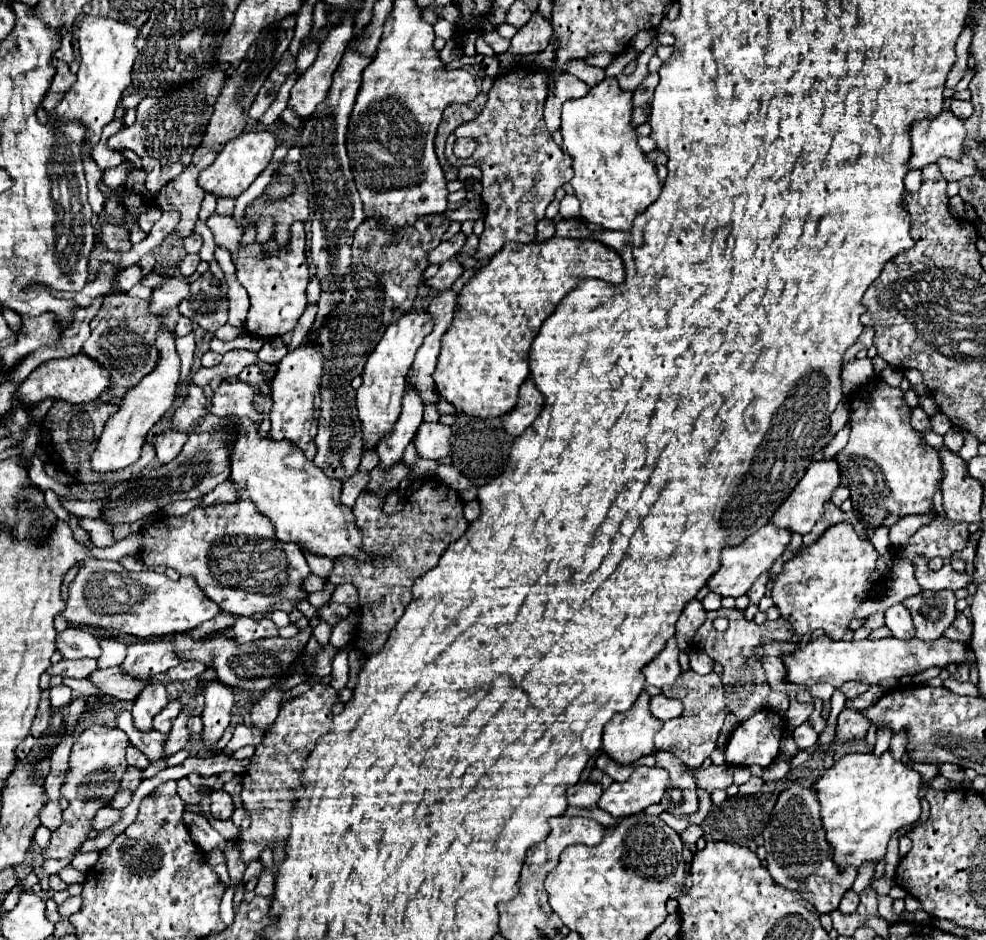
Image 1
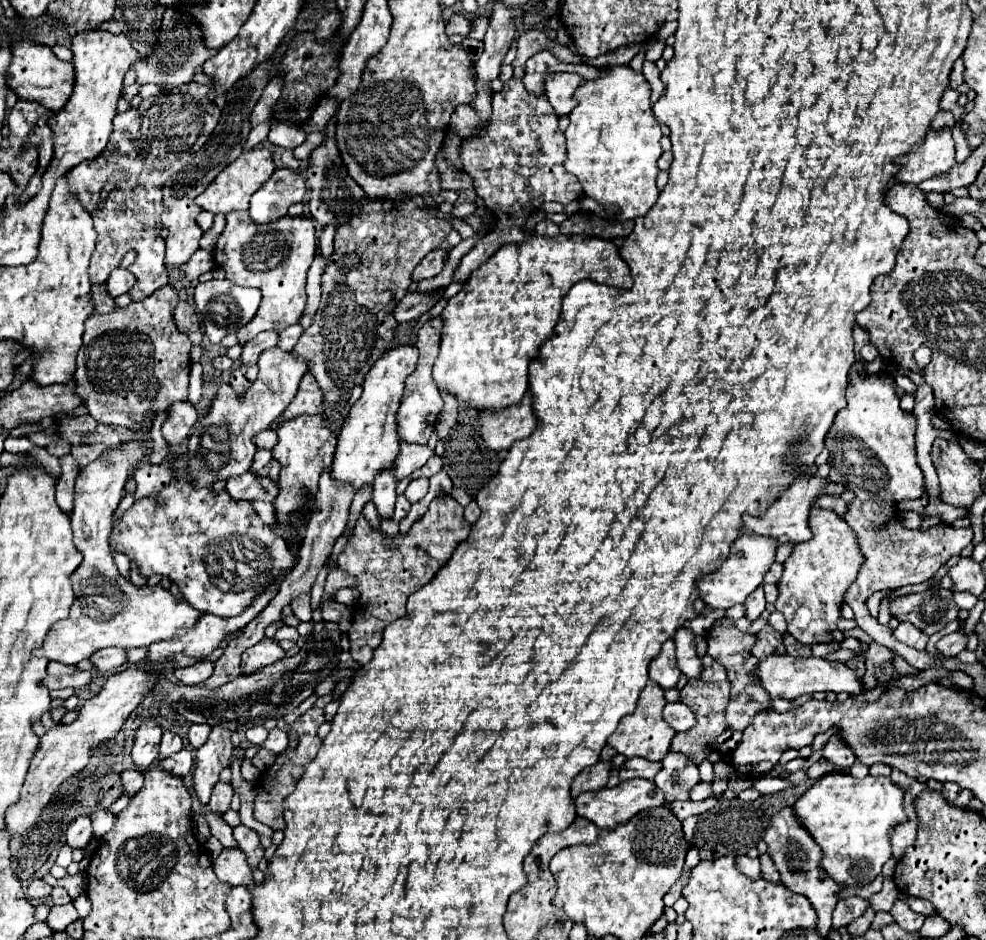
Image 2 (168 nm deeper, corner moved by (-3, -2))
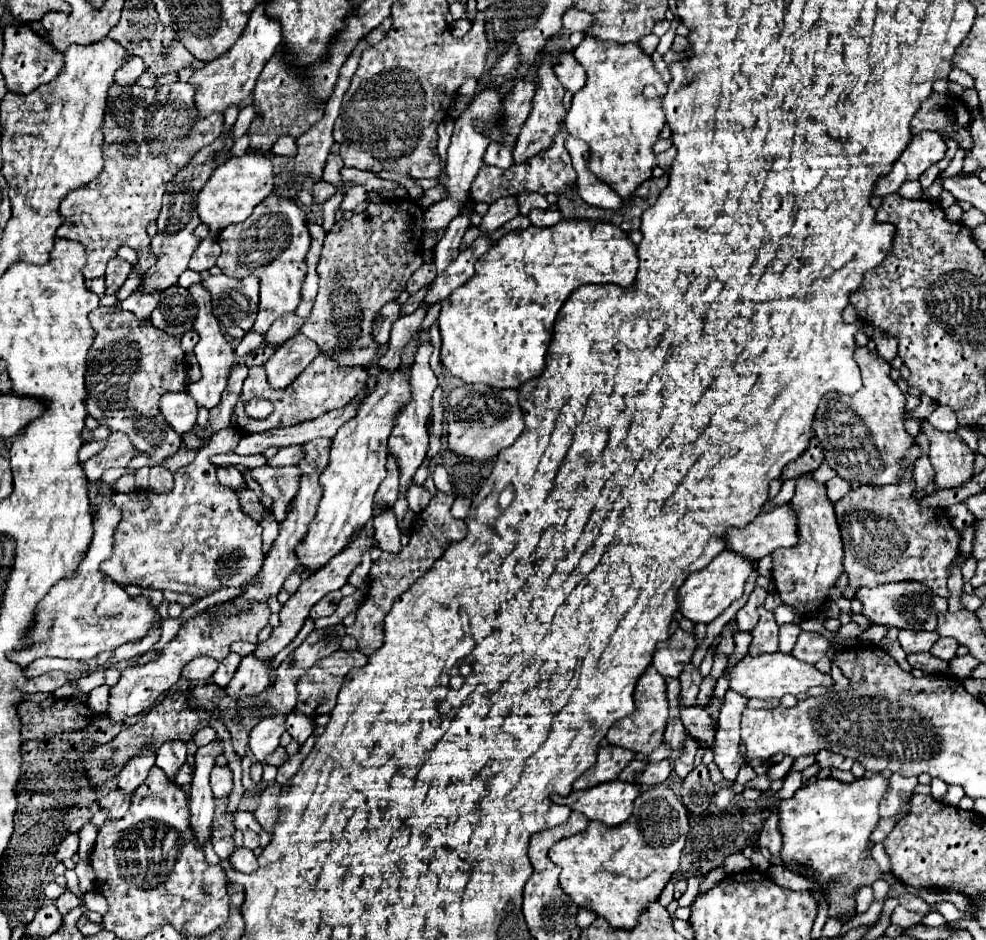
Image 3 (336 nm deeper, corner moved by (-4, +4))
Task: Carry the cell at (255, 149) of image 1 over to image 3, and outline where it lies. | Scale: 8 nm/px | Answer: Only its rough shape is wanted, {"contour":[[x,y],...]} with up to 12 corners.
{"contour":[[261,151],[219,165],[197,195],[211,233],[245,221],[273,191]]}

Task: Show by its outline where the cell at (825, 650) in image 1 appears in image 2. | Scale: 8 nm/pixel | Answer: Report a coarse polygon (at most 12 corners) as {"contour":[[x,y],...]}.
{"contour":[[770,655],[754,677],[770,699],[860,693],[846,663]]}

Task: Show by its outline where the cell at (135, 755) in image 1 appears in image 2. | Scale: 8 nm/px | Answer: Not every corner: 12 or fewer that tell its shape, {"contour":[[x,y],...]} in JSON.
{"contour":[[138,769],[122,773],[122,793],[134,797],[144,775]]}

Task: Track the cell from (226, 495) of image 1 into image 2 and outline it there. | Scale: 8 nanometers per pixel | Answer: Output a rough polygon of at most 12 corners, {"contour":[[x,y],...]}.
{"contour":[[248,471],[230,477],[226,491],[236,501],[272,503],[278,485]]}

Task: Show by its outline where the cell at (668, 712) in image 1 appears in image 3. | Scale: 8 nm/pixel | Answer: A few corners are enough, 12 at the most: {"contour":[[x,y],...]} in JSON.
{"contour":[[699,705],[679,707],[687,733],[701,745],[713,743],[715,721]]}

